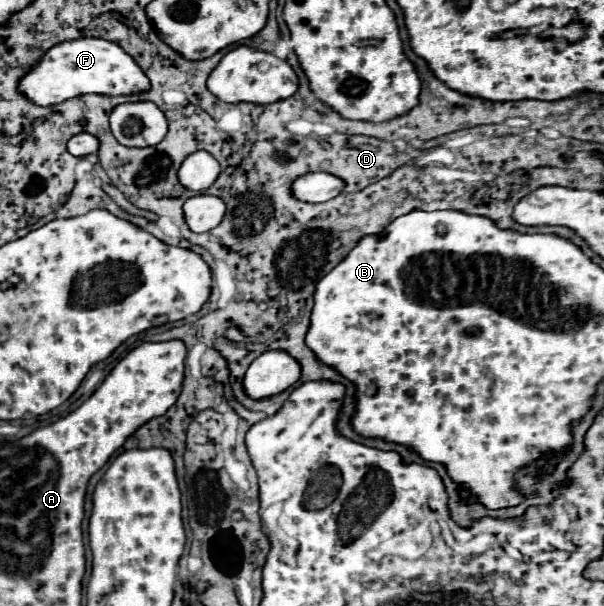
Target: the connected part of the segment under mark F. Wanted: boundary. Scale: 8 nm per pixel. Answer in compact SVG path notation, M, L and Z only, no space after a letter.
M94 37L62 41L50 47L42 55L42 59L34 63L30 71L18 81L18 93L40 107L56 105L66 99L86 95L86 93L130 95L130 93L142 93L148 87L150 87L148 77L128 53L124 53L112 41L94 39Z

